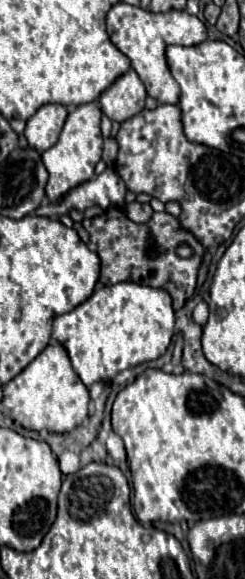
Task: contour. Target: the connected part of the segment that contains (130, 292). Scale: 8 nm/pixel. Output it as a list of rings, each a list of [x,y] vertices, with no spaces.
[[[117,283],[97,289],[85,303],[77,305],[71,313],[59,315],[53,321],[53,339],[57,339],[67,349],[73,369],[77,371],[81,381],[89,387],[95,381],[113,379],[123,369],[129,369],[145,361],[153,361],[159,355],[163,355],[171,343],[173,329],[175,329],[175,313],[171,307],[171,295],[167,295],[167,291],[155,287],[143,287],[137,283]]]

